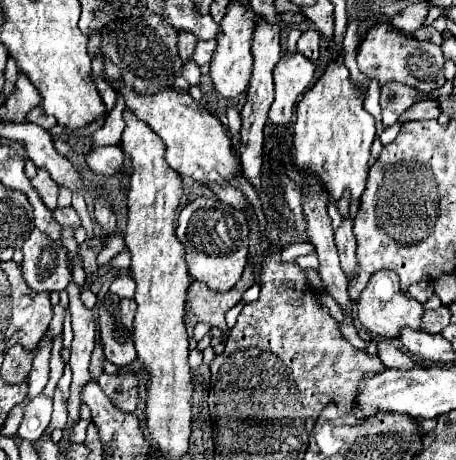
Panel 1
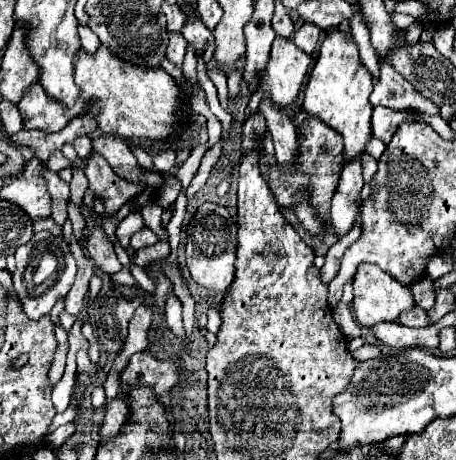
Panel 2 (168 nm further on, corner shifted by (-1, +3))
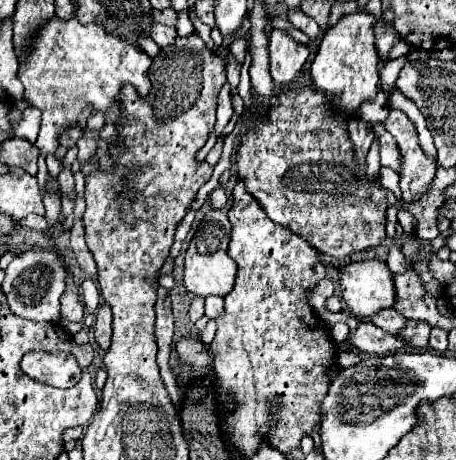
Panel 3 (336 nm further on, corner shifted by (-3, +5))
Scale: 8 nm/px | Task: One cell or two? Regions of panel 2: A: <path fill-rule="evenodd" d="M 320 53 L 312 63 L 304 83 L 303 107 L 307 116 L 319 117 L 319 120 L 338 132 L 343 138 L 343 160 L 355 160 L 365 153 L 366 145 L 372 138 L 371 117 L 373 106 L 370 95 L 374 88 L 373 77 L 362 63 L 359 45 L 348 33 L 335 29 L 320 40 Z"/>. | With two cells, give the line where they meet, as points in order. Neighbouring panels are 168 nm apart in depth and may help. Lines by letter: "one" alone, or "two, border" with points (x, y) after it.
A: one

